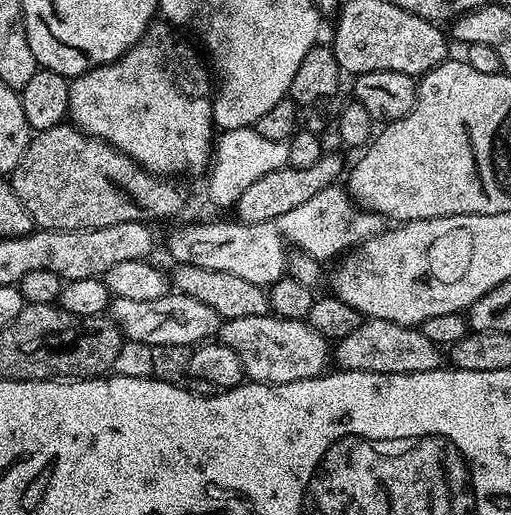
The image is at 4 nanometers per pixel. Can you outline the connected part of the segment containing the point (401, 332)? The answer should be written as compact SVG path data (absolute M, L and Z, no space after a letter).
M364 319L353 334L341 338L334 345L333 356L338 367L345 372L372 372L373 374L421 374L437 370L445 356L440 345L429 342L418 327L384 320Z

